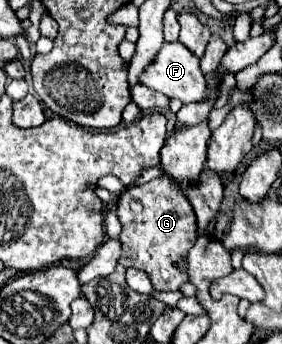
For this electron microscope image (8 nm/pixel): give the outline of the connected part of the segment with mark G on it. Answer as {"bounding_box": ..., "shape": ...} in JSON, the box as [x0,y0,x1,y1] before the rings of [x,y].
{"bounding_box":[117,177,197,291],"shape":[[[169,177],[151,179],[139,187],[127,187],[119,195],[117,217],[121,221],[119,241],[123,247],[119,263],[145,271],[157,291],[177,291],[187,277],[187,251],[197,241],[197,219],[183,189],[177,189]]]}

